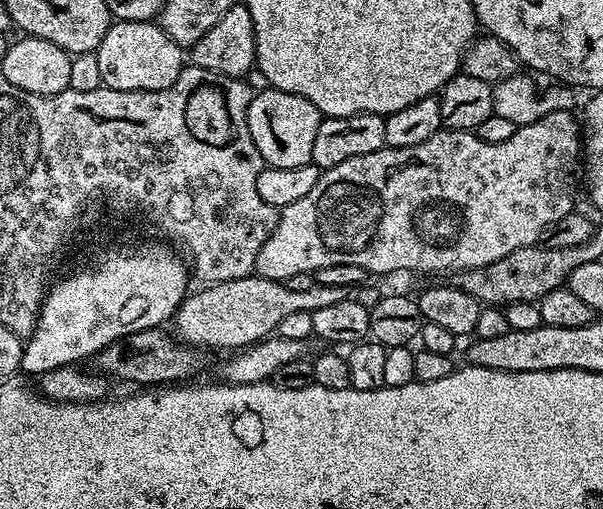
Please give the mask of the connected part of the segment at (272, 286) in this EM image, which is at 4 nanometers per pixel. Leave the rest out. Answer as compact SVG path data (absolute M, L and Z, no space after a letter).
M258 274L239 280L212 283L203 290L186 295L173 317L176 335L195 348L213 346L235 350L260 342L272 335L278 322L289 313L299 311L315 312L330 304L337 304L345 297L342 286L325 286L314 283L307 292L292 291L284 282L273 281Z

